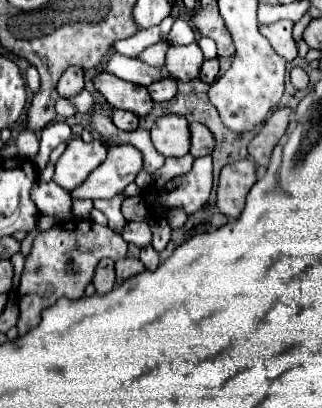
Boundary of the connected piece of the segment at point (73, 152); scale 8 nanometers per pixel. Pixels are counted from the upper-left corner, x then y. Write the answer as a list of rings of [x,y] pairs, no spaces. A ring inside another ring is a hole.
[[[75,138],[67,144],[67,150],[57,160],[53,182],[71,192],[81,182],[85,182],[85,178],[105,160],[105,156],[107,146],[101,142],[95,140],[91,144],[85,144],[81,138]]]

